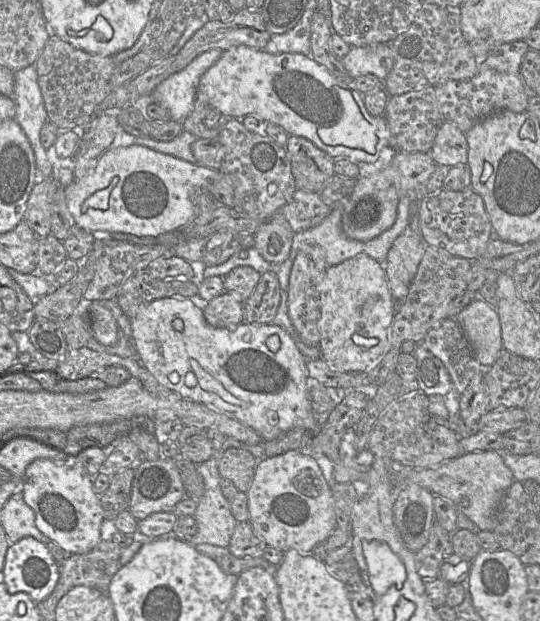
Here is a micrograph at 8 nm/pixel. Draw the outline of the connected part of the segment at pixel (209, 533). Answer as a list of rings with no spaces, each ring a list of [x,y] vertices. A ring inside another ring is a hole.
[[[216,454],[197,465],[197,472],[202,477],[204,493],[193,515],[198,531],[188,542],[195,547],[201,544],[228,547],[238,522],[231,513],[230,502],[221,491],[222,477]]]

